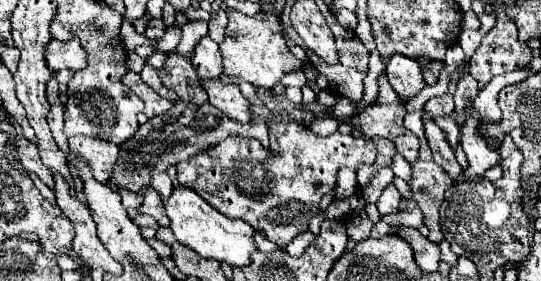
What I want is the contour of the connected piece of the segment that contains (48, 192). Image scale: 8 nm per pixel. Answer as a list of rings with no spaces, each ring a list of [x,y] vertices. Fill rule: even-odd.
[[[26,171],[27,175],[32,179],[34,185],[38,190],[41,192],[41,194],[52,204],[56,204],[56,198],[54,192],[44,184],[38,176],[36,176],[31,171]]]

